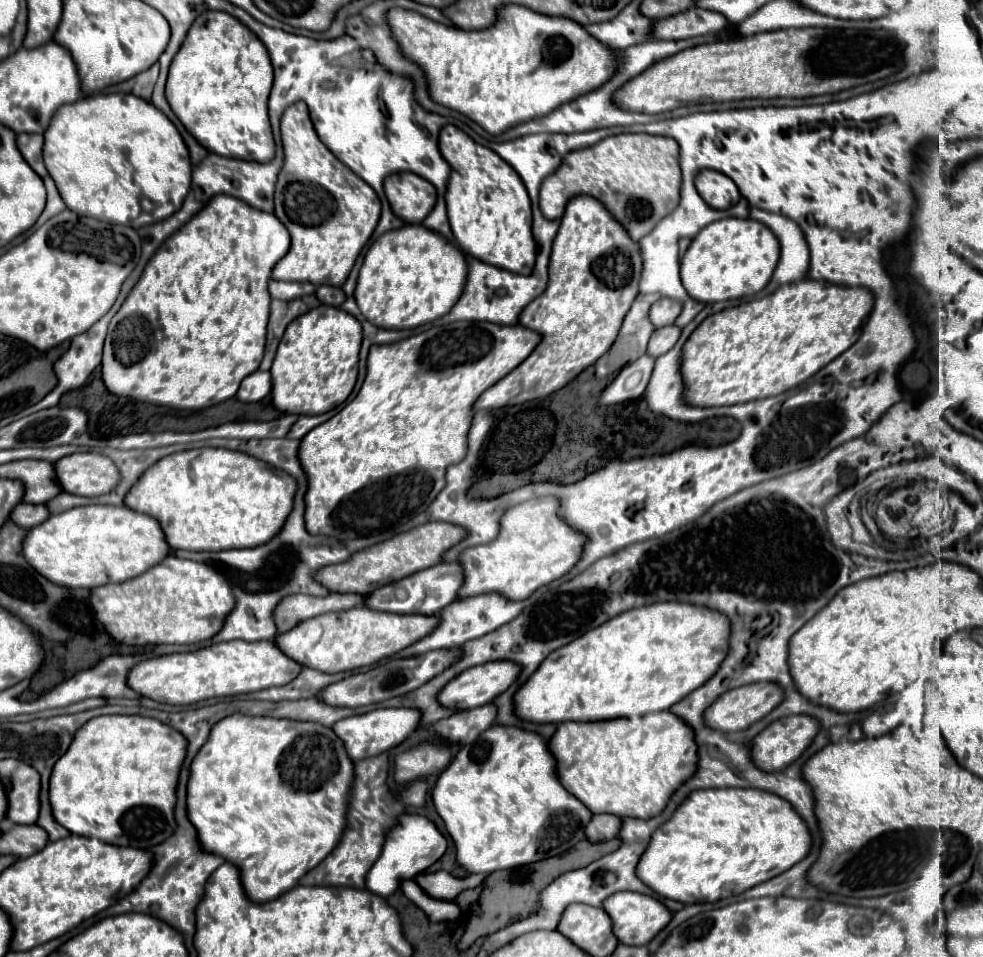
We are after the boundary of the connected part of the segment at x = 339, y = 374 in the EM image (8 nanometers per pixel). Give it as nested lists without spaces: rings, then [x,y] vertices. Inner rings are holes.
[[[319,305],[291,321],[271,367],[273,405],[295,415],[321,415],[343,405],[357,383],[359,347],[359,321],[337,307]]]

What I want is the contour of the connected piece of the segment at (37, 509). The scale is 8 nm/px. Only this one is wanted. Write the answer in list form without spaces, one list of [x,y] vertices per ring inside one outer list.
[[[19,503],[9,513],[9,521],[17,523],[23,529],[31,529],[31,527],[43,523],[47,517],[49,517],[49,511],[45,505],[27,505],[27,503]]]

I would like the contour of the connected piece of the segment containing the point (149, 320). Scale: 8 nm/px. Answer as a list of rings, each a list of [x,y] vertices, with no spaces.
[[[231,195],[211,197],[195,217],[157,249],[123,307],[111,319],[101,369],[105,387],[136,401],[191,411],[233,397],[239,383],[257,371],[263,359],[271,303],[267,283],[289,245],[289,231],[273,213],[259,211]]]

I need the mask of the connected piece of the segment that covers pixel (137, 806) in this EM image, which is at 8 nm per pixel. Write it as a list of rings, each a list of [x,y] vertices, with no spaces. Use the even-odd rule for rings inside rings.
[[[107,715],[87,721],[49,779],[53,819],[69,833],[119,847],[147,849],[175,831],[175,787],[187,741],[157,719]]]

